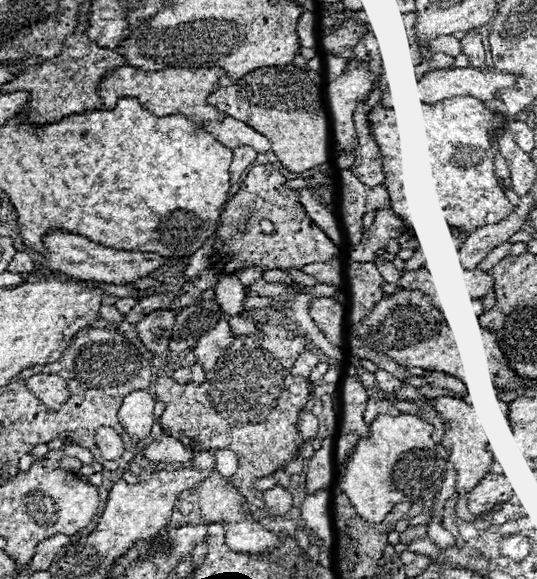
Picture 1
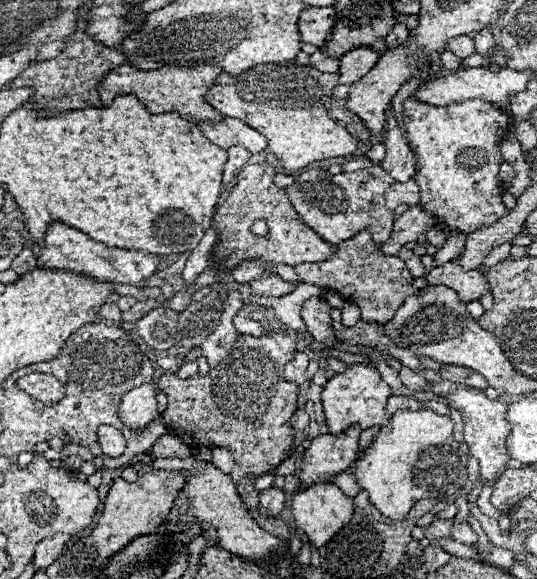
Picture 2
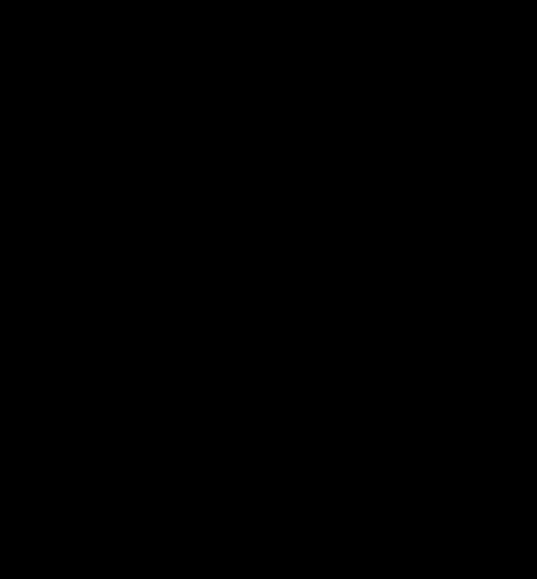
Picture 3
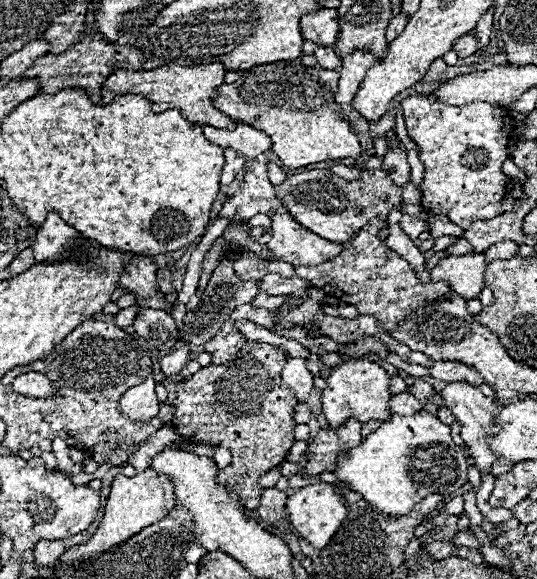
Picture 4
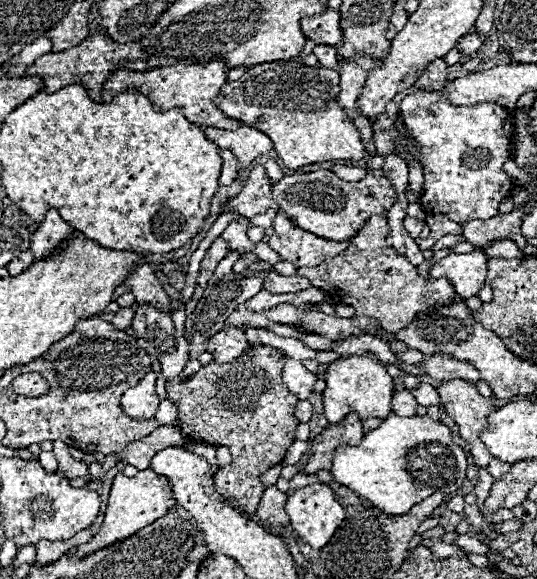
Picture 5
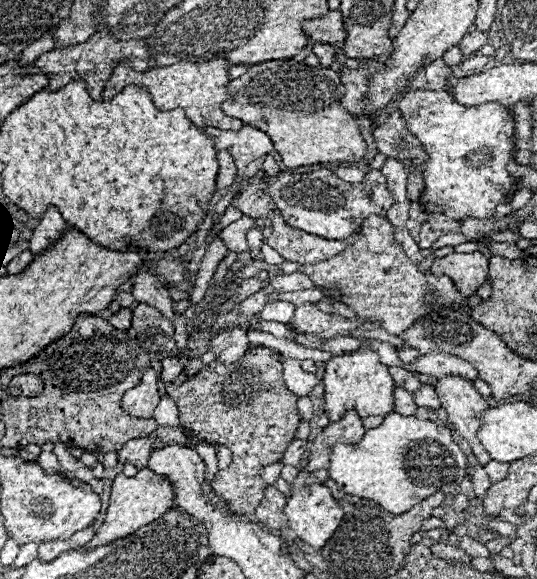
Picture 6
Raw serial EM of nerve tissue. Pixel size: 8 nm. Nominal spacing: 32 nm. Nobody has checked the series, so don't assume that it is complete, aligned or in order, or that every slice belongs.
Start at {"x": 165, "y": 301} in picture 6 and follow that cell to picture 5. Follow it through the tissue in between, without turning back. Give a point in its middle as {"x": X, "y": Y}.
{"x": 142, "y": 280}

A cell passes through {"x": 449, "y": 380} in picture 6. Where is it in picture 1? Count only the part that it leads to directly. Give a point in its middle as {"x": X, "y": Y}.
{"x": 467, "y": 433}

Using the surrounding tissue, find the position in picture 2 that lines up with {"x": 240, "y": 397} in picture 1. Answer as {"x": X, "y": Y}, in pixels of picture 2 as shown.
{"x": 241, "y": 394}

